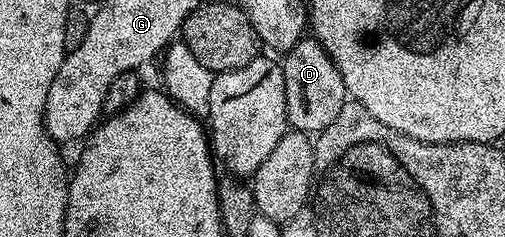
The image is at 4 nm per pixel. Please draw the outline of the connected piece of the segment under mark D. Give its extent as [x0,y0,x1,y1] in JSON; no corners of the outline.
[284,37,347,133]

